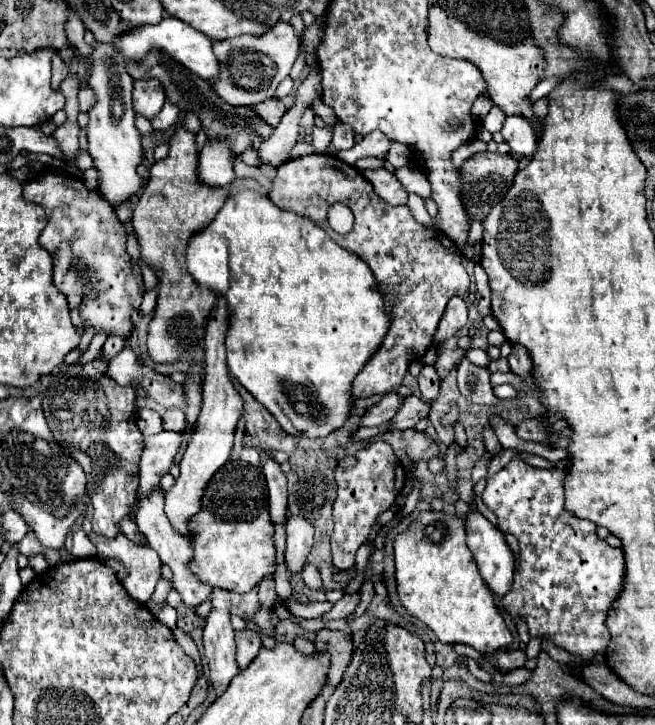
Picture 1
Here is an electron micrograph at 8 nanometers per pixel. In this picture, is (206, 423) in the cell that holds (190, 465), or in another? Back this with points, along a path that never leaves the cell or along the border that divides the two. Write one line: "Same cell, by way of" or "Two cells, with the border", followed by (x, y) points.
Same cell, by way of (206, 449)

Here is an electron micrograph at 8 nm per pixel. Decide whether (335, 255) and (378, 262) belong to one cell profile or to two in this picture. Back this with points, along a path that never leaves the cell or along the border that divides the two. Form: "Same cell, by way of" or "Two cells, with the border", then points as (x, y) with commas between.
Two cells, with the border (314, 222), (319, 224), (339, 246), (356, 254), (363, 262), (369, 265), (371, 272), (375, 275), (377, 288), (384, 296), (384, 302)

